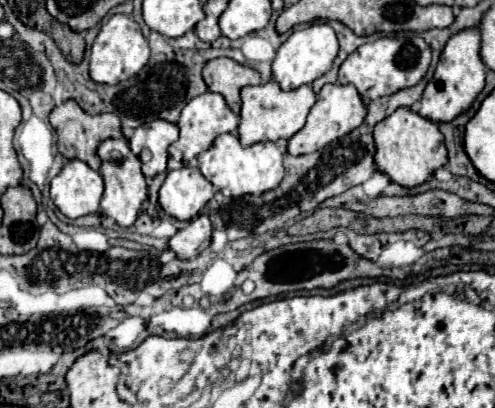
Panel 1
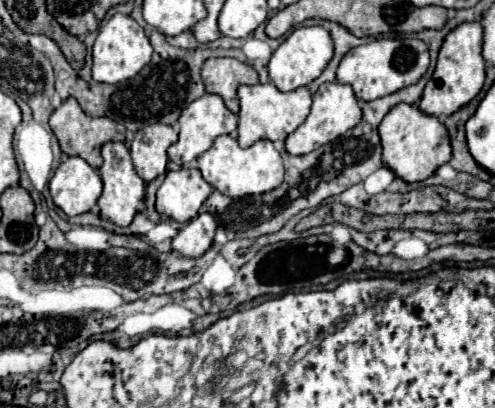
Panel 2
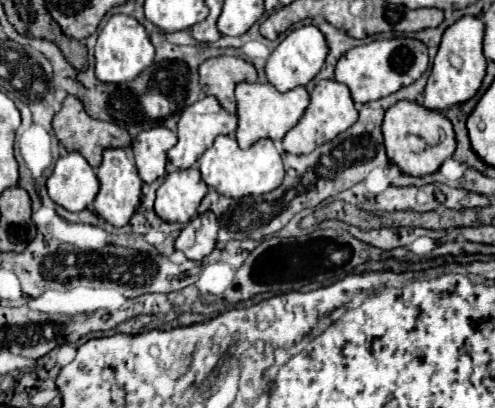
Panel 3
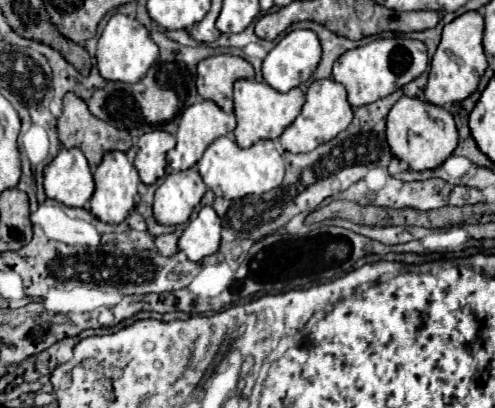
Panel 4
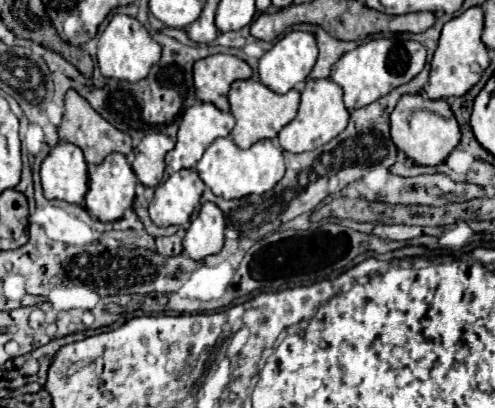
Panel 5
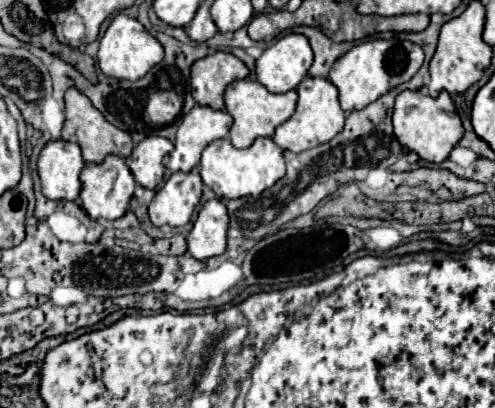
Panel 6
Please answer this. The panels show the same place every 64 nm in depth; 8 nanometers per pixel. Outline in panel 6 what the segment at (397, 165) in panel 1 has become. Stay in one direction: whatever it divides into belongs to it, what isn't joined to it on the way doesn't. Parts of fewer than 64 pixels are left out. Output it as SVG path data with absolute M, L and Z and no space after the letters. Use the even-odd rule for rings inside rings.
M404 90L396 96L396 106L394 106L394 134L400 140L400 144L416 152L422 160L428 162L442 162L448 158L452 148L460 142L464 136L464 126L462 120L456 112L456 104L448 92L440 92L436 98L424 94L422 90Z

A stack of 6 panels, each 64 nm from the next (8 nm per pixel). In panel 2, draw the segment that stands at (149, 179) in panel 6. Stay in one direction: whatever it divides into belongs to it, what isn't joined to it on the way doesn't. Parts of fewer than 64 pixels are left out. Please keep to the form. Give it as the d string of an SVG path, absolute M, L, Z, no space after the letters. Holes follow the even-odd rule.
M154 122L134 134L132 140L132 162L138 176L144 182L152 182L156 176L166 172L168 156L166 150L178 140L178 130L162 122Z

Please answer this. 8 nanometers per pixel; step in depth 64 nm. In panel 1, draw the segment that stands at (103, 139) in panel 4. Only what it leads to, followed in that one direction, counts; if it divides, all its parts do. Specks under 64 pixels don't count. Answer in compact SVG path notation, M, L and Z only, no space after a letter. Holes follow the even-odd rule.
M66 100L62 106L56 106L50 112L50 124L56 130L60 154L66 160L78 158L78 160L86 162L92 170L98 170L100 168L100 158L96 154L96 148L100 146L100 142L106 140L106 138L122 138L122 126L120 126L120 120L118 120L116 114L90 116L74 100Z

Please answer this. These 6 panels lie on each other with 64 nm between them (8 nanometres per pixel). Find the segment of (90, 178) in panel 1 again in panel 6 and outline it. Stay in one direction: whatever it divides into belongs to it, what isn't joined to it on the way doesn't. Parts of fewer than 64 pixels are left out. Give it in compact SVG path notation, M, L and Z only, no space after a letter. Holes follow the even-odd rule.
M50 140L38 156L42 192L50 200L76 200L82 188L80 172L84 160L80 146L66 140Z

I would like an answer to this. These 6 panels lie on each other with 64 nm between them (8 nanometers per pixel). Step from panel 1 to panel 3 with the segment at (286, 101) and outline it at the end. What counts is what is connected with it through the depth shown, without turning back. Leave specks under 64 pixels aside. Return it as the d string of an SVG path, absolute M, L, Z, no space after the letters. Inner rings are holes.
M240 82L236 86L236 114L238 114L238 128L236 128L236 140L240 148L248 148L260 138L270 140L282 140L288 130L292 130L298 120L302 118L304 110L310 104L310 96L304 86L296 86L290 92L278 92L272 84L260 84L260 82Z

